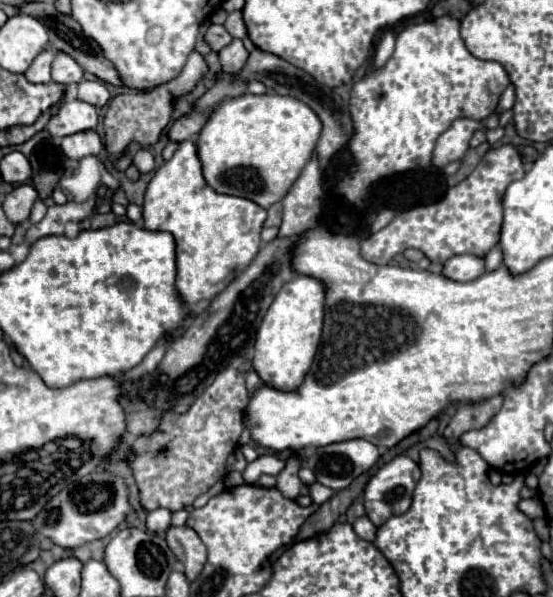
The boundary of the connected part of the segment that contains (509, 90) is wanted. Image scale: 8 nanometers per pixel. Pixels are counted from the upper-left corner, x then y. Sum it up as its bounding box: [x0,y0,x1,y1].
[497,84,515,112]

